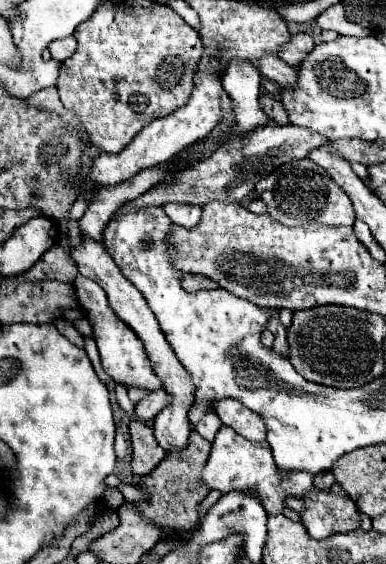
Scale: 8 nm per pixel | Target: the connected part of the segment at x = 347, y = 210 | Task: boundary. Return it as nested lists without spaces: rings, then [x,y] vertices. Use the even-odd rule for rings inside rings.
[[[297,159],[295,163],[285,163],[277,167],[271,175],[265,175],[257,185],[255,191],[265,201],[269,215],[283,223],[283,225],[307,225],[307,223],[321,223],[321,225],[353,225],[355,213],[351,199],[347,193],[311,159]]]

